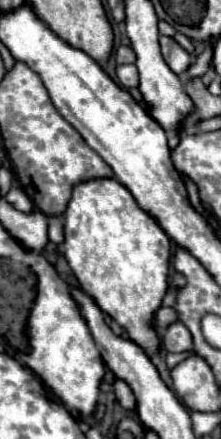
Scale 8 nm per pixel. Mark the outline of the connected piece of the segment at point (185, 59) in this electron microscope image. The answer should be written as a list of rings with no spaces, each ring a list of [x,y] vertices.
[[[161,37],[159,43],[161,43],[161,53],[165,63],[171,67],[173,73],[183,75],[191,65],[191,55],[171,37]]]

